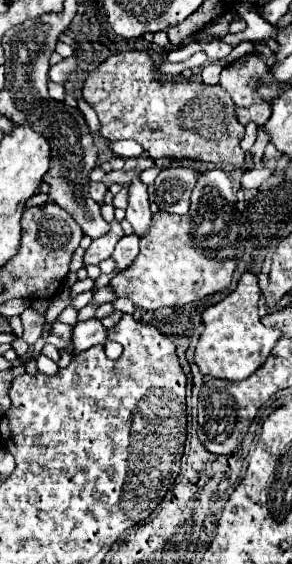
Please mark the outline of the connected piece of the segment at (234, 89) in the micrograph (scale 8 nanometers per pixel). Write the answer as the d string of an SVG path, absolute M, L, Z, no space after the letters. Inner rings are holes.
M256 53L244 55L240 61L234 61L232 65L224 67L224 71L220 73L220 85L228 91L228 95L238 107L264 103L264 97L260 95L260 87L270 85L274 81L276 79L270 67ZM250 79L258 79L258 85L250 87Z

